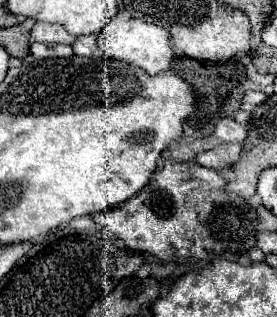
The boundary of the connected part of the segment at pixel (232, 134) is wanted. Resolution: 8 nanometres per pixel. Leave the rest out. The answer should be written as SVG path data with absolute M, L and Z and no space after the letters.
M232 118L220 120L214 128L214 134L222 142L236 142L236 144L244 144L244 140L248 138L248 130L244 126L240 126L238 122L234 122Z

